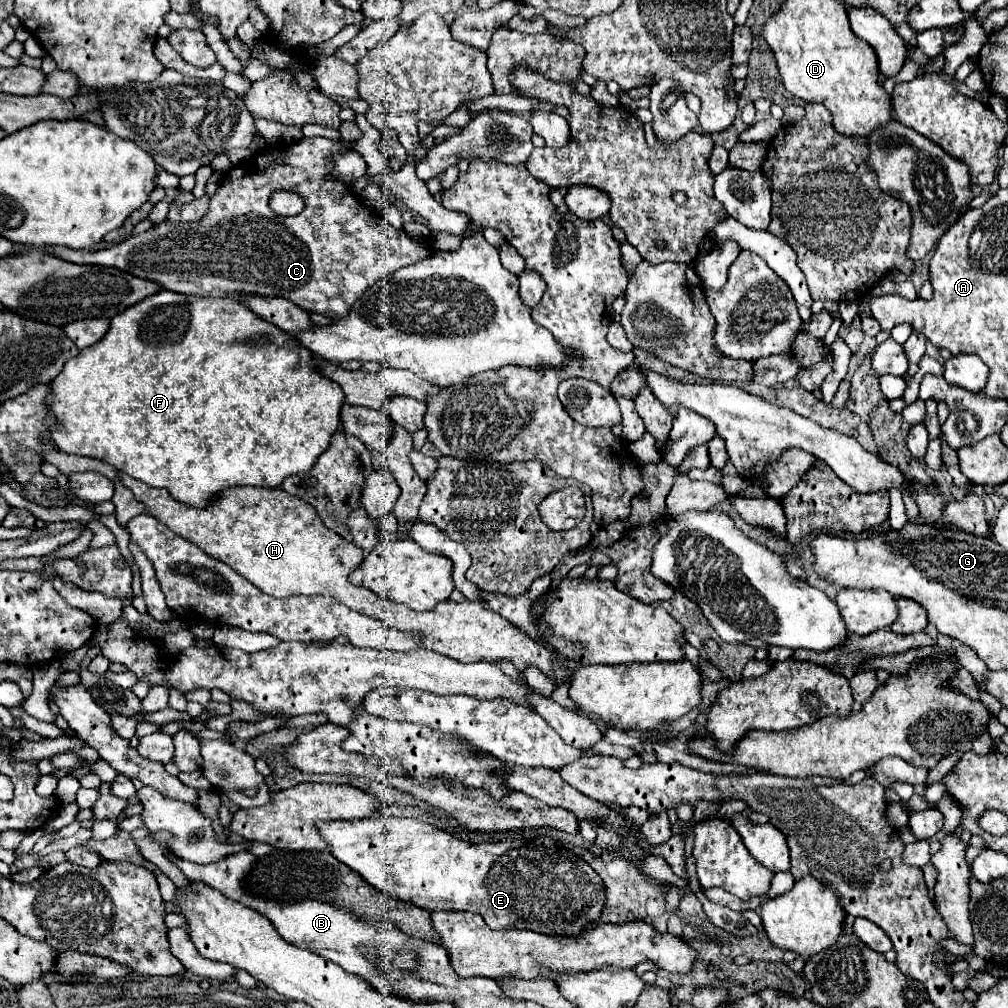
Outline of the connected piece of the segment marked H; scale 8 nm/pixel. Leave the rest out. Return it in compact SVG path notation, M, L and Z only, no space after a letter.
M117 471L117 477L133 491L135 499L145 505L147 513L157 517L179 537L201 547L213 559L235 569L241 577L251 581L267 595L329 595L357 613L379 619L387 627L395 627L399 631L419 631L423 635L421 645L425 649L437 651L461 663L495 663L509 659L519 671L523 671L527 665L535 665L543 673L555 675L557 681L571 675L567 667L553 665L553 651L545 649L539 641L533 641L529 635L481 603L443 601L431 611L413 611L405 605L391 603L365 587L349 583L347 575L363 561L361 549L351 539L343 539L325 527L309 503L303 503L303 499L295 495L287 495L283 489L231 487L231 491L223 491L223 495L219 495L211 507L203 507L203 511L199 511L199 507L187 507L185 503L171 499L171 493L147 487L129 475Z

